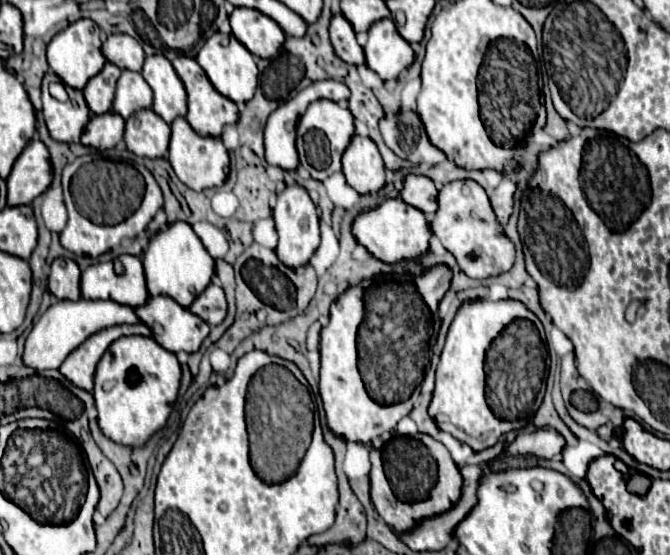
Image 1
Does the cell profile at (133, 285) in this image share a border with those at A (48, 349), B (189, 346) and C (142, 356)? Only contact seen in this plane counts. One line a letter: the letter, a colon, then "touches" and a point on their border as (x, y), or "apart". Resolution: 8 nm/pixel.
A: touches (110, 300)
B: touches (143, 304)
C: apart

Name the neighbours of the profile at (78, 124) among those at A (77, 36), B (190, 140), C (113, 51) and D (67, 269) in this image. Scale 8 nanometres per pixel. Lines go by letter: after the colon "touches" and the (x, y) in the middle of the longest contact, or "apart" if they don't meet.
A: touches (73, 88)
B: apart
C: apart
D: apart

